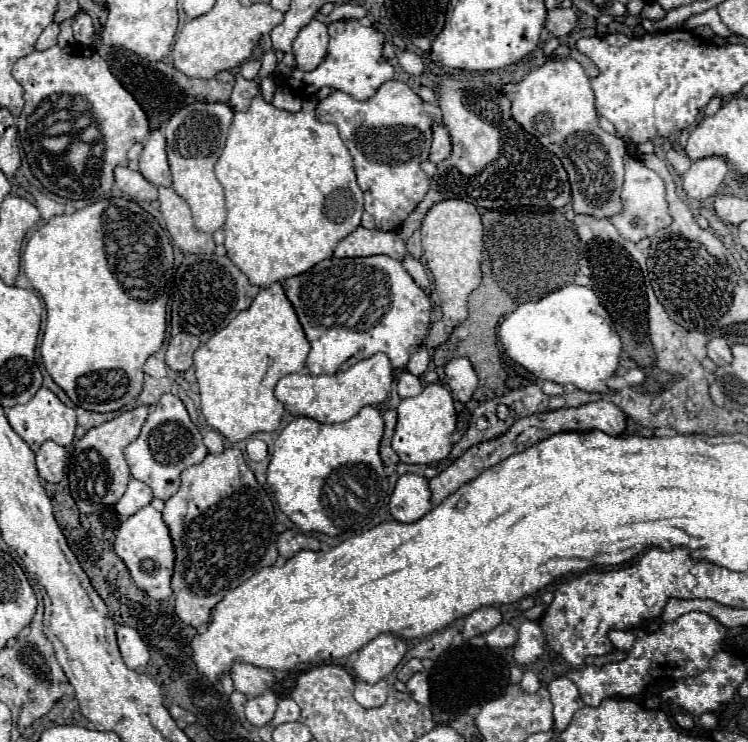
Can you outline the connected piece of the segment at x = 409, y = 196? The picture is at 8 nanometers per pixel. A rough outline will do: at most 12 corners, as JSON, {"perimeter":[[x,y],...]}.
{"perimeter":[[384,82],[334,90],[316,118],[340,128],[376,228],[398,230],[430,186],[420,170],[436,104]]}

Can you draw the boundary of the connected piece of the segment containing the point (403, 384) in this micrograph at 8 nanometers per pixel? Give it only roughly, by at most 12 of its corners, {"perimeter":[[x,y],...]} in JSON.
{"perimeter":[[402,372],[398,396],[410,398],[422,392],[420,378]]}

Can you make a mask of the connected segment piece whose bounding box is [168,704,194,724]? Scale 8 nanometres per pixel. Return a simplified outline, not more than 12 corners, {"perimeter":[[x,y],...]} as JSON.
{"perimeter":[[176,706],[168,708],[174,720],[182,720],[186,724],[194,722],[188,710]]}

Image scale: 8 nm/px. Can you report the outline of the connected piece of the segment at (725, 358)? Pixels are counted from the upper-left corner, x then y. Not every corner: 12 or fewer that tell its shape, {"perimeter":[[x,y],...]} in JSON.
{"perimeter":[[724,338],[706,344],[708,358],[716,366],[732,362],[730,346]]}

